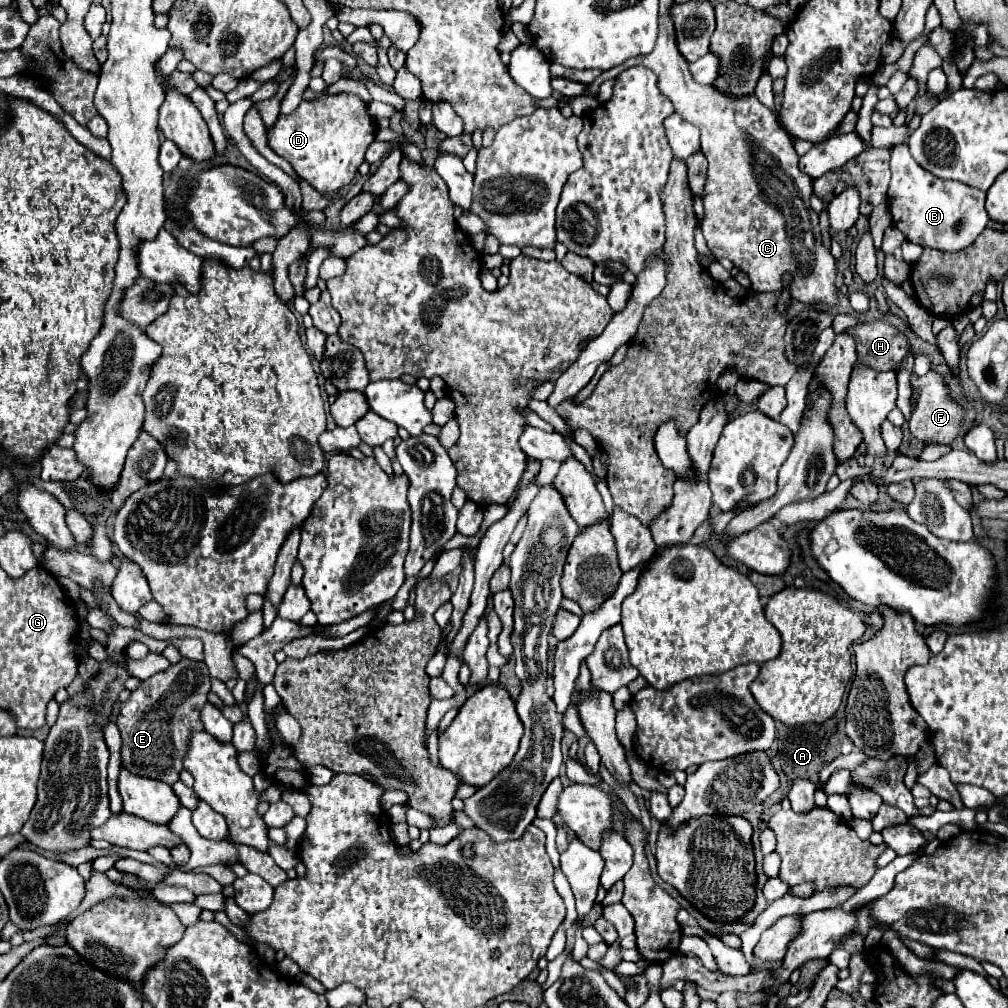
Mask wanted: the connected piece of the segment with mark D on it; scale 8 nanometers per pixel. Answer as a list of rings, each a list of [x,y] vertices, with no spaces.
[[[346,92],[324,94],[314,100],[302,100],[292,114],[280,114],[276,124],[268,130],[268,144],[320,194],[332,194],[352,182],[364,162],[364,154],[372,144],[376,130],[376,120],[368,116],[366,102],[358,96]]]

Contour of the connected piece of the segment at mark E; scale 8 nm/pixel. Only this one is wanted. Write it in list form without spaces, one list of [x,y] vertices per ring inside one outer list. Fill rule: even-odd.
[[[182,658],[168,670],[142,680],[140,688],[122,704],[116,720],[122,732],[122,766],[140,776],[164,780],[172,786],[184,768],[182,758],[188,748],[188,732],[192,732],[192,728],[202,728],[200,708],[208,700],[208,692],[210,676],[206,664],[188,658]]]

